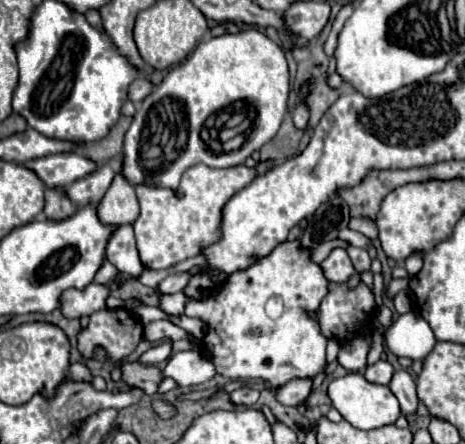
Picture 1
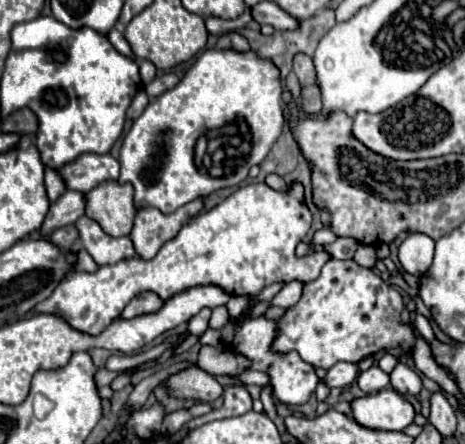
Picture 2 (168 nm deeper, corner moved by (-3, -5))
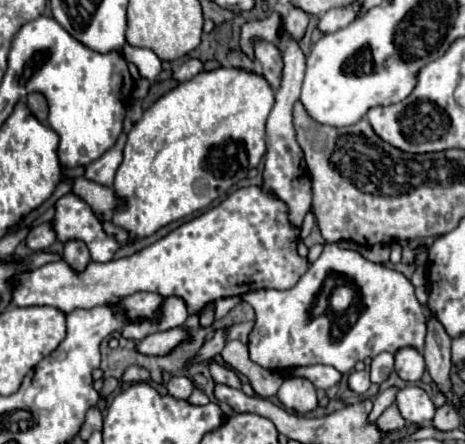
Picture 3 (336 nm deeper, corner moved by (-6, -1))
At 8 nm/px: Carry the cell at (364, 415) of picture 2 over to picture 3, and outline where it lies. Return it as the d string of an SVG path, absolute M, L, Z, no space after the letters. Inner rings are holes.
M413 385L403 387L397 393L397 407L405 417L405 421L411 421L417 425L427 425L437 411L431 397L421 387L413 387Z

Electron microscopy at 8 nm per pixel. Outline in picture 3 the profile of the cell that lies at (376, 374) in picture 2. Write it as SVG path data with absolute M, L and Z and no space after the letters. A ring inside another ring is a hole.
M353 371L353 373L349 375L347 383L349 383L349 389L351 389L351 391L355 391L357 395L363 395L363 393L369 389L369 385L371 385L371 381L369 381L369 371Z

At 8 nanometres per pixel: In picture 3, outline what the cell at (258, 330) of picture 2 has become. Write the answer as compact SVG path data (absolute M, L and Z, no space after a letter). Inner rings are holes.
M287 377L277 393L283 407L295 413L309 413L317 409L317 393L315 387L301 377Z

